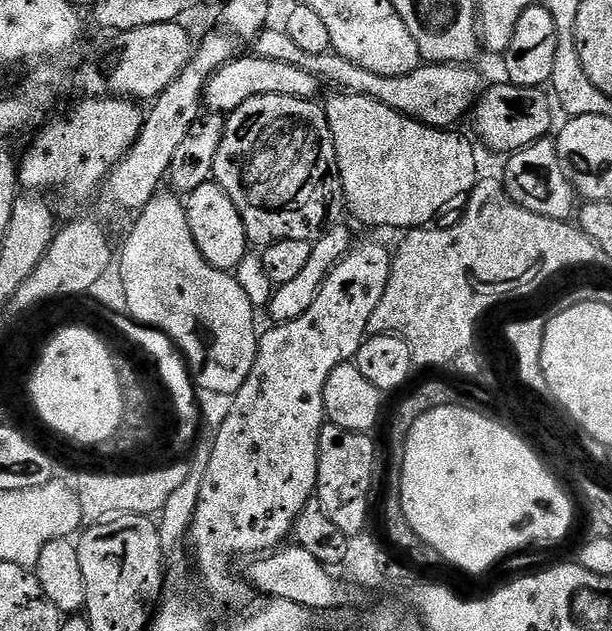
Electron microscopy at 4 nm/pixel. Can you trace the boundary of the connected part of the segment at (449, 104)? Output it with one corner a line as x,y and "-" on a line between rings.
268,26
253,41
254,55
261,58
273,58
277,62
289,62
289,66
301,66
309,74
313,74
324,85
332,84
332,89
352,92
354,96
368,96
401,115
420,120
430,128
454,129
463,115
474,109
485,83
474,72
474,67
466,64
429,64
424,63
417,70
404,76
378,76
365,66
357,66
357,62
349,62
349,58
341,58
334,50
321,54
309,54
301,50
293,38
282,28

